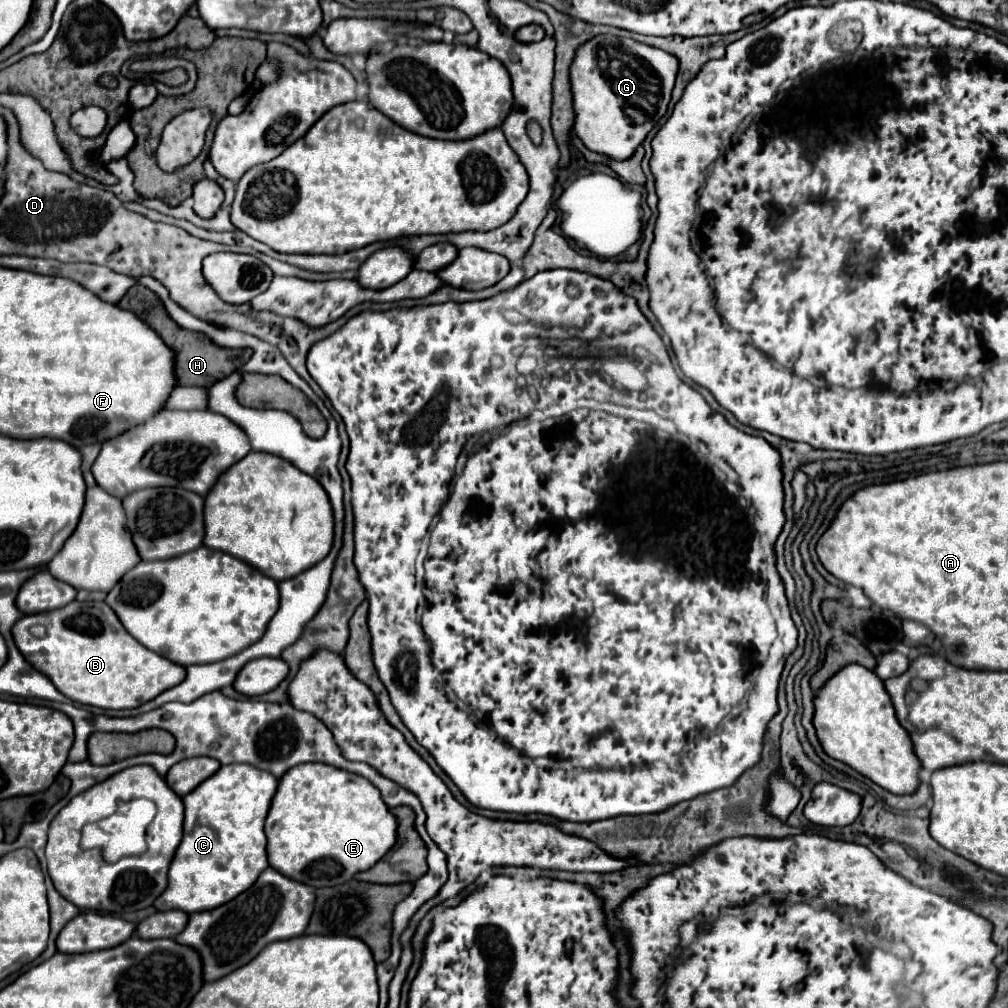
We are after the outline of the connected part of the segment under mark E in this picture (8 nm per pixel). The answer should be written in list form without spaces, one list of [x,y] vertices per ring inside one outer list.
[[[301,764],[281,776],[265,818],[269,866],[279,874],[313,888],[345,884],[357,872],[371,868],[387,854],[387,850],[395,844],[395,828],[397,824],[391,810],[383,804],[379,792],[375,792],[375,788],[363,780],[363,776],[339,772],[339,768],[331,768],[329,764]]]

